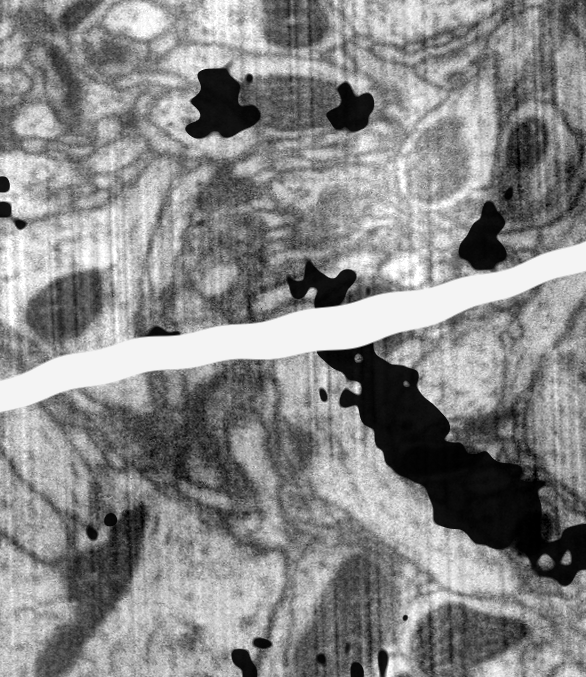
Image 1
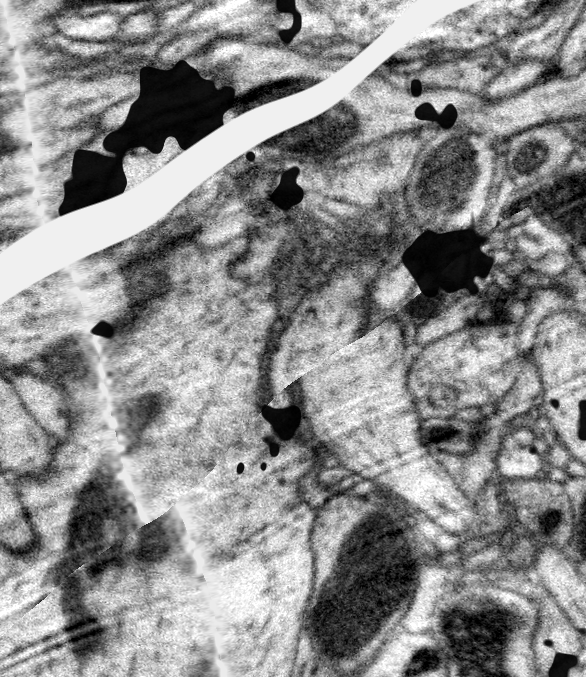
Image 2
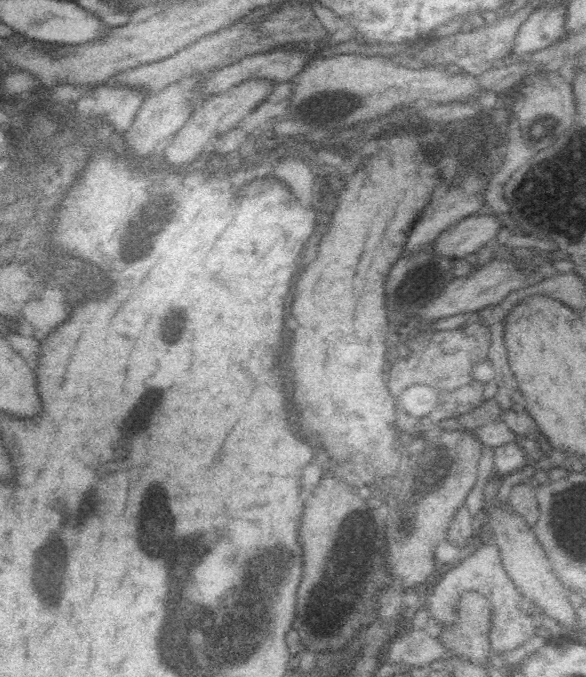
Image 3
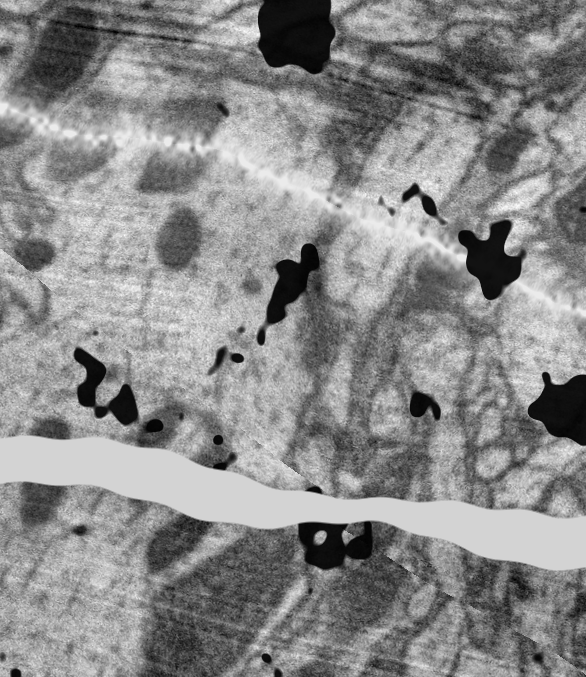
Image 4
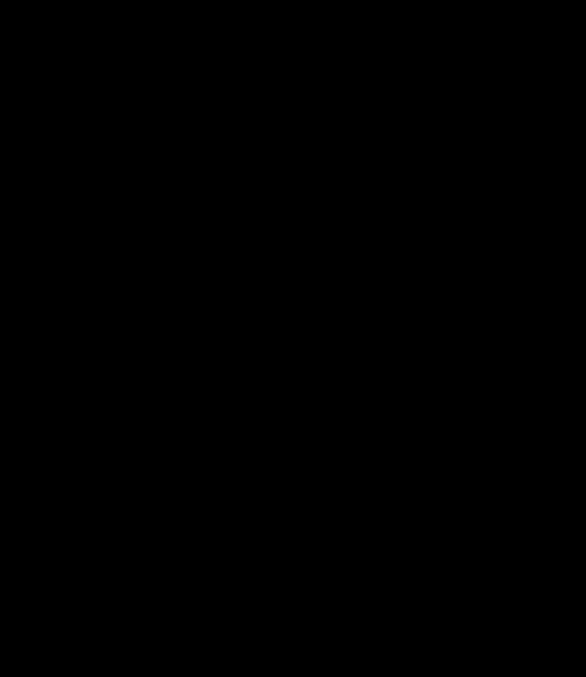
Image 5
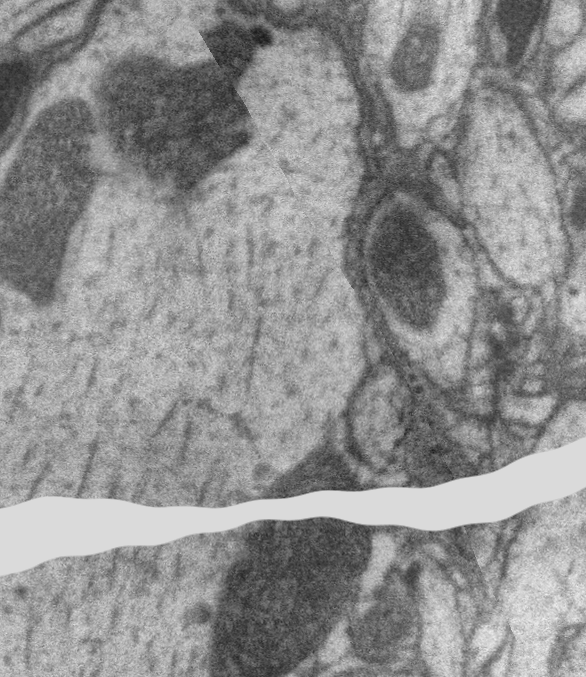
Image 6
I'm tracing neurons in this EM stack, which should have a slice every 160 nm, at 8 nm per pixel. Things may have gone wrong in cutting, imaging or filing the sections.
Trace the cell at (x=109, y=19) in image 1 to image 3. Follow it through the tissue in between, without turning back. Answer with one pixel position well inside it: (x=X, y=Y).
(x=52, y=21)

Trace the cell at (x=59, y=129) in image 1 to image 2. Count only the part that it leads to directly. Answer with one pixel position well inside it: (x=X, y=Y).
(x=62, y=105)

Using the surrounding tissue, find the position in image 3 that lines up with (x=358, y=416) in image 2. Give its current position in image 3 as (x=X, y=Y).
(x=336, y=421)

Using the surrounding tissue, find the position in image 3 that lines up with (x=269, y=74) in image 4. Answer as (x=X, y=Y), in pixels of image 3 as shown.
(x=237, y=119)

